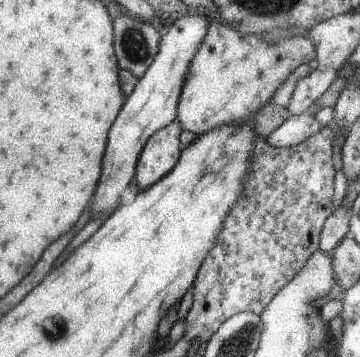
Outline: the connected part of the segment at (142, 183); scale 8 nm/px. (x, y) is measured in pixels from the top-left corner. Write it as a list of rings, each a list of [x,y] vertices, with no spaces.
[[[174,120],[155,132],[142,149],[135,168],[134,184],[146,190],[168,174],[178,162],[182,127]]]

